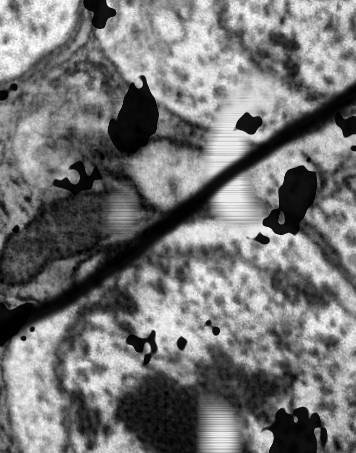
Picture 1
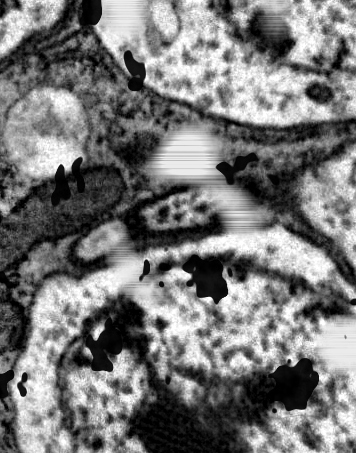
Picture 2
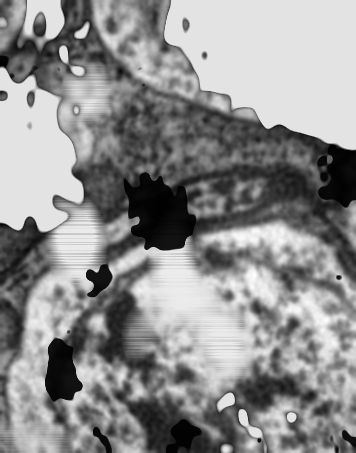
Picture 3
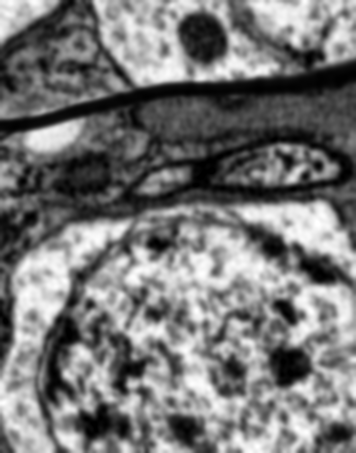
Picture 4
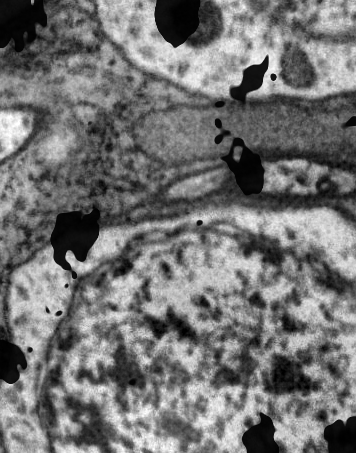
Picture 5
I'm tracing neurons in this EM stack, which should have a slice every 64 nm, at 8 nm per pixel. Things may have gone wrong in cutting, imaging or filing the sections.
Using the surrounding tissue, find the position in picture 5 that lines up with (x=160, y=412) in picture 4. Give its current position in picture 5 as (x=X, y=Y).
(x=162, y=421)

